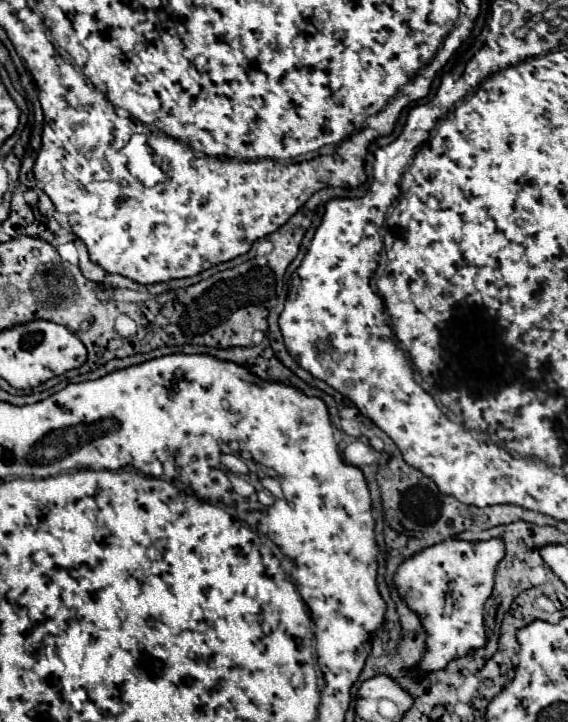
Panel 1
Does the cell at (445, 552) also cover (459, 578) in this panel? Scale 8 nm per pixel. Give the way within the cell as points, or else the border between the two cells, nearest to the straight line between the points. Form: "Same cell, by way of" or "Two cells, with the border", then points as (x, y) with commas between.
Same cell, by way of (470, 580), (462, 582)

